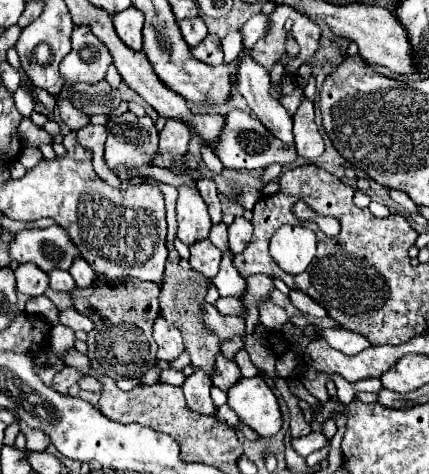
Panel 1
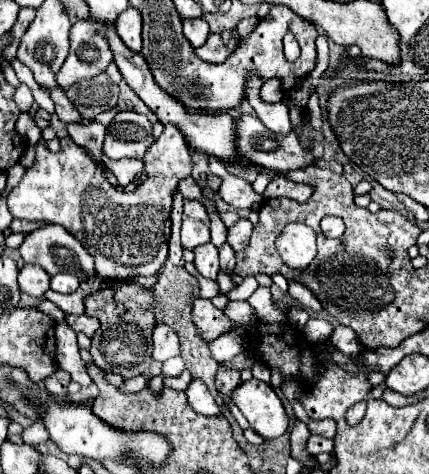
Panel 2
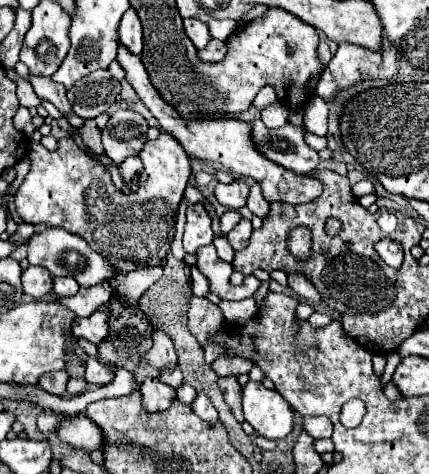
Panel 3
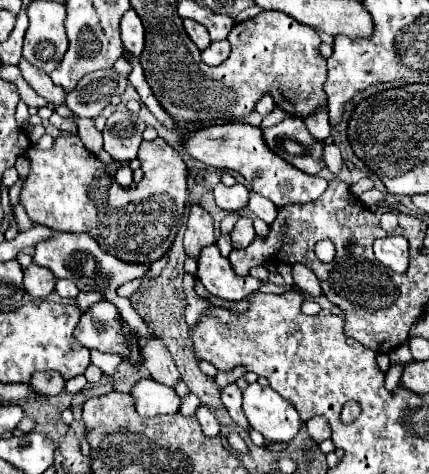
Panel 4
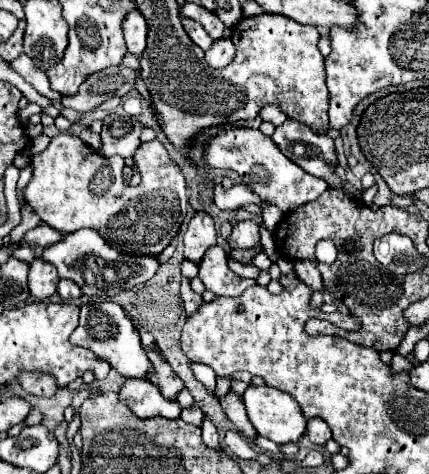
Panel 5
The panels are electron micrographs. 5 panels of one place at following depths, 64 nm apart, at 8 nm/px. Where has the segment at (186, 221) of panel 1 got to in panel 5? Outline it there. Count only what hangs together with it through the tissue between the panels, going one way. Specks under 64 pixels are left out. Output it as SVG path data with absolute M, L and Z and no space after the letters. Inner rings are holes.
M198 212L184 234L184 258L194 264L200 264L204 252L214 244L216 244L214 220L206 212Z

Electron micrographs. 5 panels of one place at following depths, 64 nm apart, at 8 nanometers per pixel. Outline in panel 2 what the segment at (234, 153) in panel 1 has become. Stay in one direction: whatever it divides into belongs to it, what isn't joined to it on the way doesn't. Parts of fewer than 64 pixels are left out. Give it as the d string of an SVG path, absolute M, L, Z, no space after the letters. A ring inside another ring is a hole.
M240 116L236 120L238 126L238 144L240 144L240 156L248 156L248 160L252 160L252 164L262 166L262 168L274 168L282 174L290 172L290 170L300 170L306 168L310 164L314 164L314 156L302 148L296 130L290 130L288 134L276 134L276 132L268 132L268 128L264 128L264 124L254 118L254 116Z

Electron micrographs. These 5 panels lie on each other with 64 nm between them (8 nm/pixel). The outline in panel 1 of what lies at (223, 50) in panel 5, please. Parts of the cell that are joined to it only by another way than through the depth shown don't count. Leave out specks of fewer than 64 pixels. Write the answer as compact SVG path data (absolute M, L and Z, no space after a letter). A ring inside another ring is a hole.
M208 34L198 46L192 48L192 54L194 54L194 58L198 58L200 62L210 64L210 66L218 66L224 60L220 40L216 34Z

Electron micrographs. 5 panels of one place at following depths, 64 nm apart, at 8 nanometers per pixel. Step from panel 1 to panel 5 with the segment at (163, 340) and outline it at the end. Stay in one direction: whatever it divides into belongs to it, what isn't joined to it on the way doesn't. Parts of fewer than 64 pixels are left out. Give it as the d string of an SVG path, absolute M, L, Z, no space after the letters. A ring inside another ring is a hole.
M148 350L148 358L152 360L152 366L156 366L156 380L150 380L156 384L166 400L176 400L178 392L184 388L184 382L176 376L176 372L170 368L170 364L160 356L158 352Z

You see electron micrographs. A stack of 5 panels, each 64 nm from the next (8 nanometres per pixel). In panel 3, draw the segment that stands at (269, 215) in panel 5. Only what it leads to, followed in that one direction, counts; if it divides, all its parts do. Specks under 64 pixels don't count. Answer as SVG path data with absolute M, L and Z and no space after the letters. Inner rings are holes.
M258 182L250 187L250 194L248 194L248 204L246 204L246 206L248 206L248 210L250 210L254 216L260 216L260 218L266 218L266 216L268 216L270 204L264 200L262 189Z

